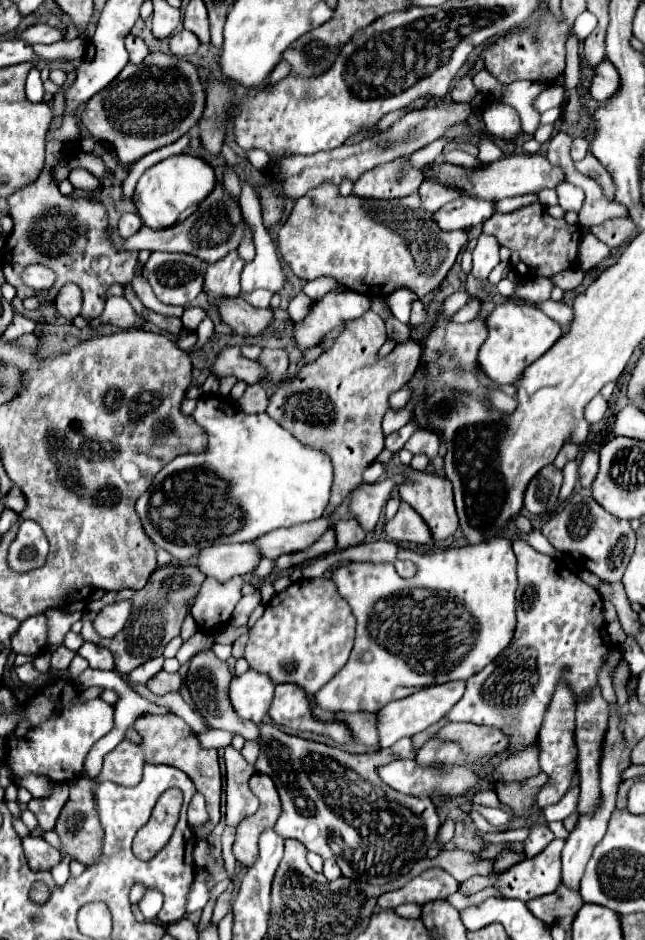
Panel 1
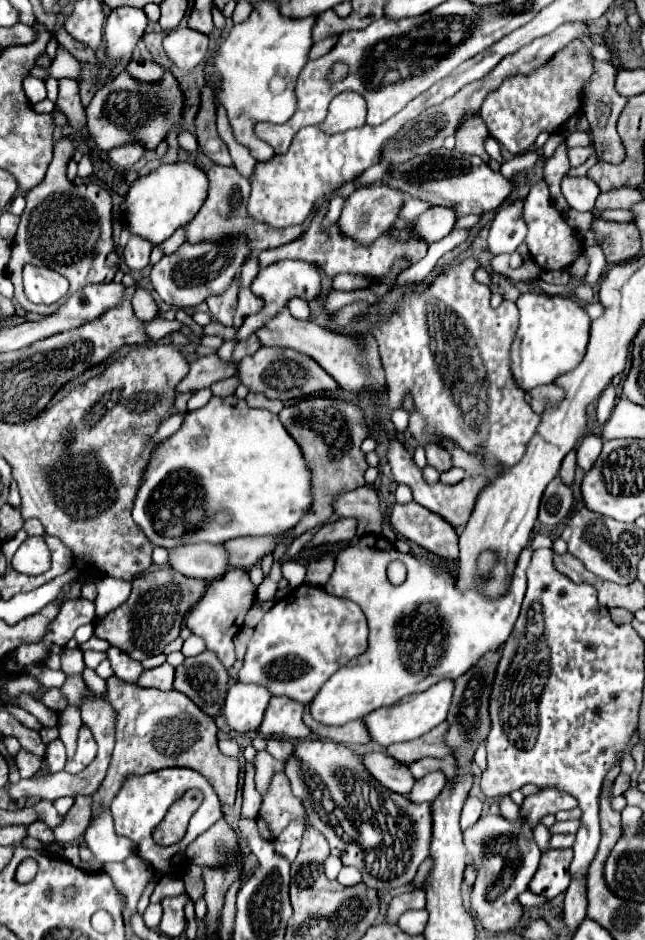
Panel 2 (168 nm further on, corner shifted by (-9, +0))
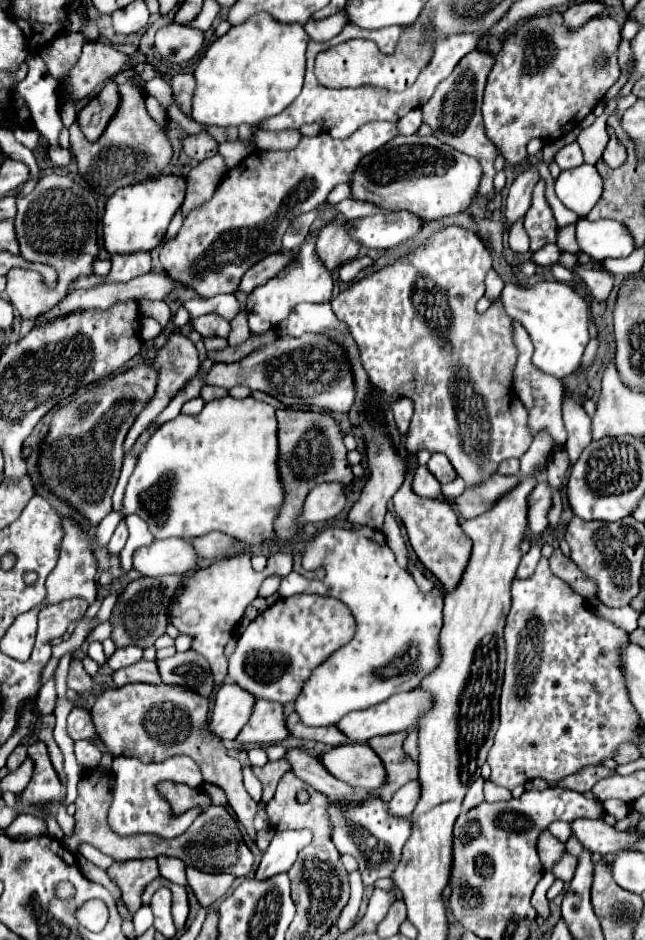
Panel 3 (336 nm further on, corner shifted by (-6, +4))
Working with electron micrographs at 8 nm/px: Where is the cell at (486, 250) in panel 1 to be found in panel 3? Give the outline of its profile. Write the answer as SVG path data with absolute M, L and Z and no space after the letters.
M528 170L524 174L518 174L516 180L512 182L508 196L506 196L506 208L504 208L504 218L508 222L508 228L526 216L532 200L532 188L540 180L540 176L534 170Z

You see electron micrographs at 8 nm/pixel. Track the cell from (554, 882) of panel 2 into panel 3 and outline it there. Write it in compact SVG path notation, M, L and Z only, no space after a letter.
M564 852L562 858L554 864L554 868L552 868L550 872L554 874L556 880L562 880L562 882L568 884L568 882L572 880L572 876L574 876L574 868L576 868L576 864L578 864L576 856L570 856L570 852Z

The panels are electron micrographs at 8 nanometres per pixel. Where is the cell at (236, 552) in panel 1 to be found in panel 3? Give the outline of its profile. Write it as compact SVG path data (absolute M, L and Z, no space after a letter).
M154 540L148 548L142 548L134 554L134 570L140 576L166 576L166 574L186 574L190 570L196 568L198 560L202 560L198 556L198 552L194 552L194 546L188 544L188 540Z

